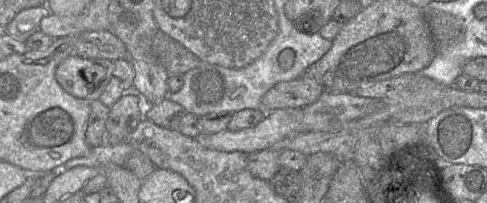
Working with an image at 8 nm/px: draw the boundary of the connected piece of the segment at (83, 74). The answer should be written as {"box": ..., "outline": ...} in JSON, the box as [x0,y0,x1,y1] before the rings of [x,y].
{"box":[56,55,114,101],"outline":[[[72,55],[56,68],[59,85],[70,95],[86,101],[99,100],[108,85],[114,62],[107,59],[88,59]]]}

